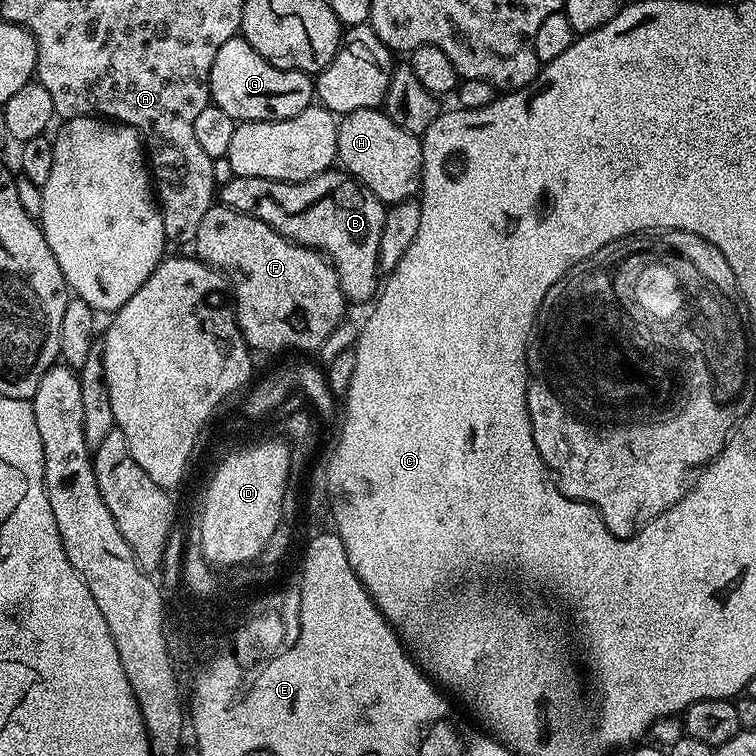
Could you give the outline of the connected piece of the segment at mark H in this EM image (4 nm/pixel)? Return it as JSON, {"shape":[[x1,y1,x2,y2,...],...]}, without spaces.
{"shape":[[380,108,348,113,336,126,336,158,351,179,369,188,385,206,413,199,420,191,424,171,421,137,410,134]]}

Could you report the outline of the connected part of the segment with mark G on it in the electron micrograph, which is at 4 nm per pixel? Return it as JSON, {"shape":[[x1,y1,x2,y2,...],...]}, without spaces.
{"shape":[[237,34,222,45,222,50,218,50,218,54,214,54,214,66,210,66,210,78,208,79,208,95,211,103,226,110,226,114,230,114,230,118,237,122,285,120,294,118,302,114,302,110,313,107,314,80,309,73,299,72,293,68,279,68,266,62,266,58,262,58,262,54,258,54,258,50,250,46,250,42,246,42,243,36]]}

